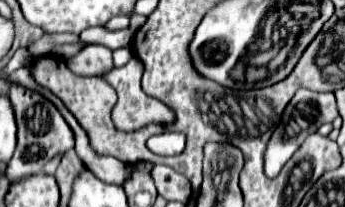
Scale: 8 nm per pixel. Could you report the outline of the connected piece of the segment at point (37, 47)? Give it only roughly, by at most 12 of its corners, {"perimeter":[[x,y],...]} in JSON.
{"perimeter":[[43,33],[27,45],[33,59],[53,53],[65,43],[79,43],[77,35]]}

